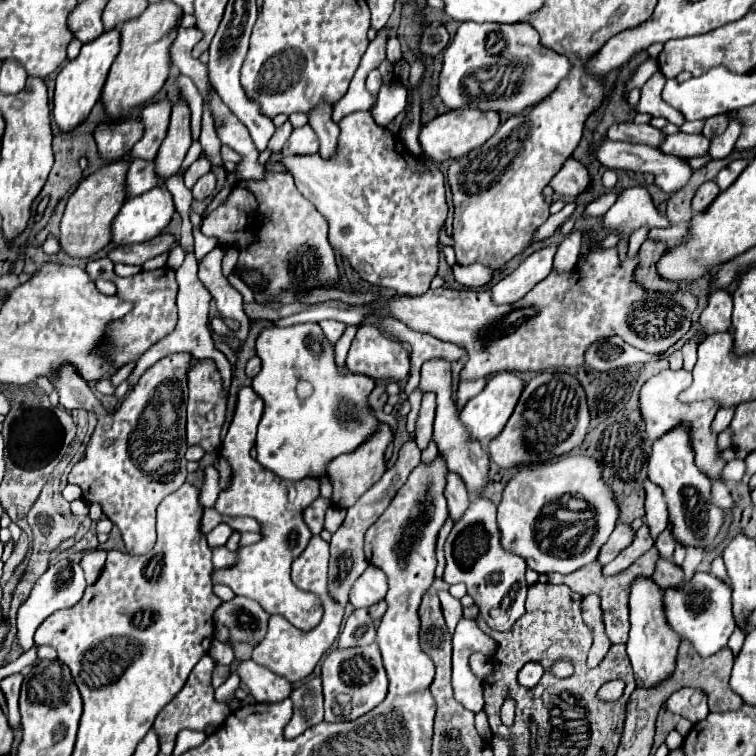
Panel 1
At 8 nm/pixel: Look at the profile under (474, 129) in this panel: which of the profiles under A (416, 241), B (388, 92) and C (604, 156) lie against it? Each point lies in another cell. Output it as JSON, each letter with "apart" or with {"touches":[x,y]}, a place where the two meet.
{"A":{"touches":[433,161]},"B":"apart","C":"apart"}

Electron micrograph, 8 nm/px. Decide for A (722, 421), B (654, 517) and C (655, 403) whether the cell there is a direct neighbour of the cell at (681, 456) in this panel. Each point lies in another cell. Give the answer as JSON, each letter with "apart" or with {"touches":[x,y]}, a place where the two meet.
{"A":"apart","B":{"touches":[664,498]},"C":{"touches":[691,447]}}

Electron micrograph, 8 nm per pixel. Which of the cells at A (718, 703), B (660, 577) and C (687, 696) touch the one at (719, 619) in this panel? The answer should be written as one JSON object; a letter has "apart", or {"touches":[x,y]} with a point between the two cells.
{"A":{"touches":[704,655]},"B":{"touches":[674,588]},"C":"apart"}

